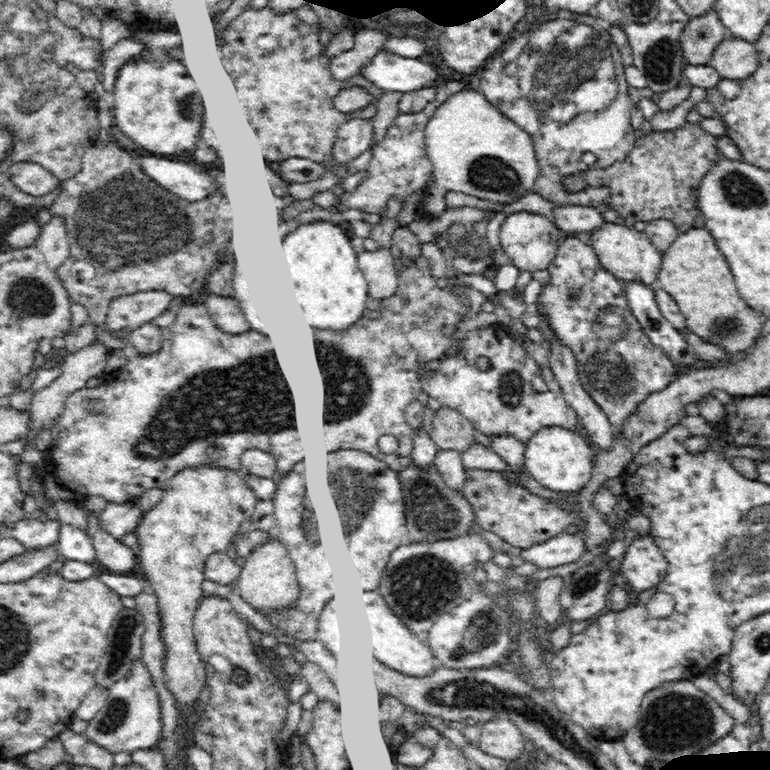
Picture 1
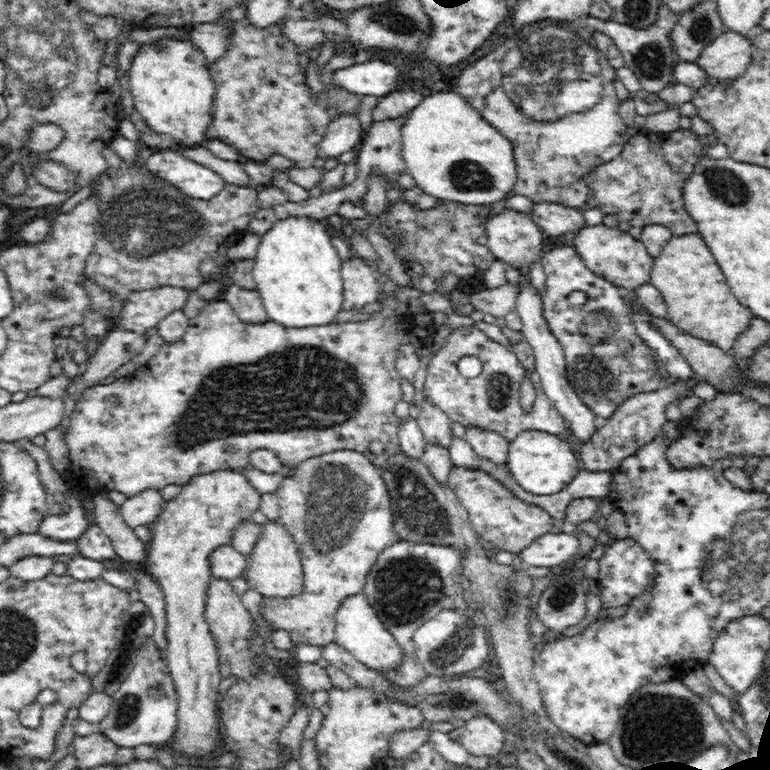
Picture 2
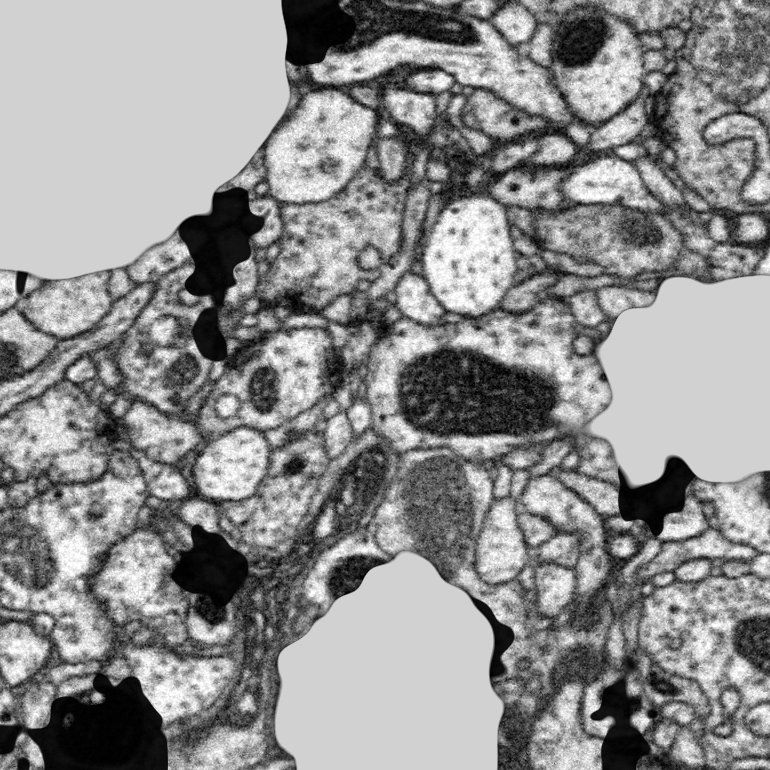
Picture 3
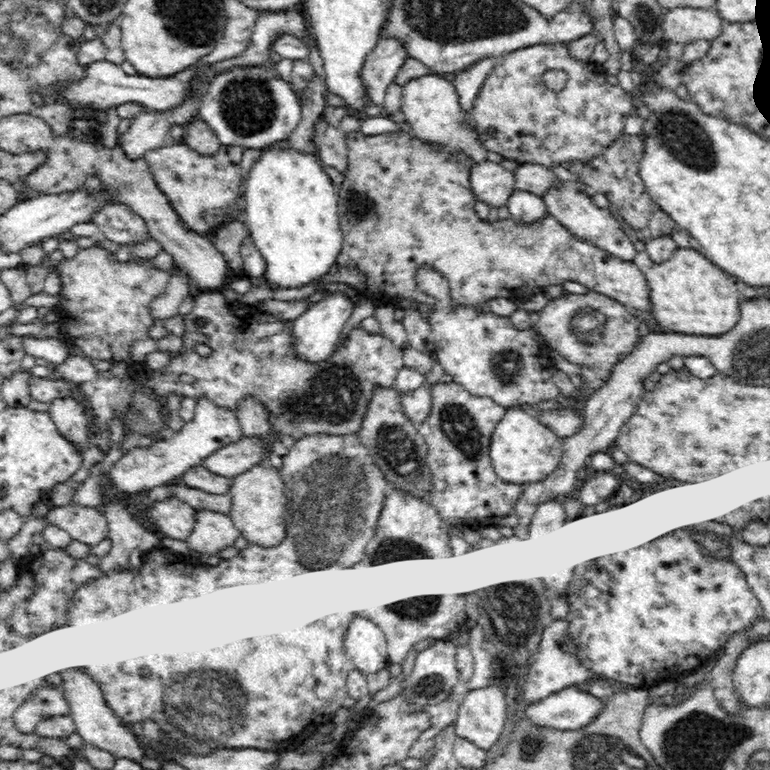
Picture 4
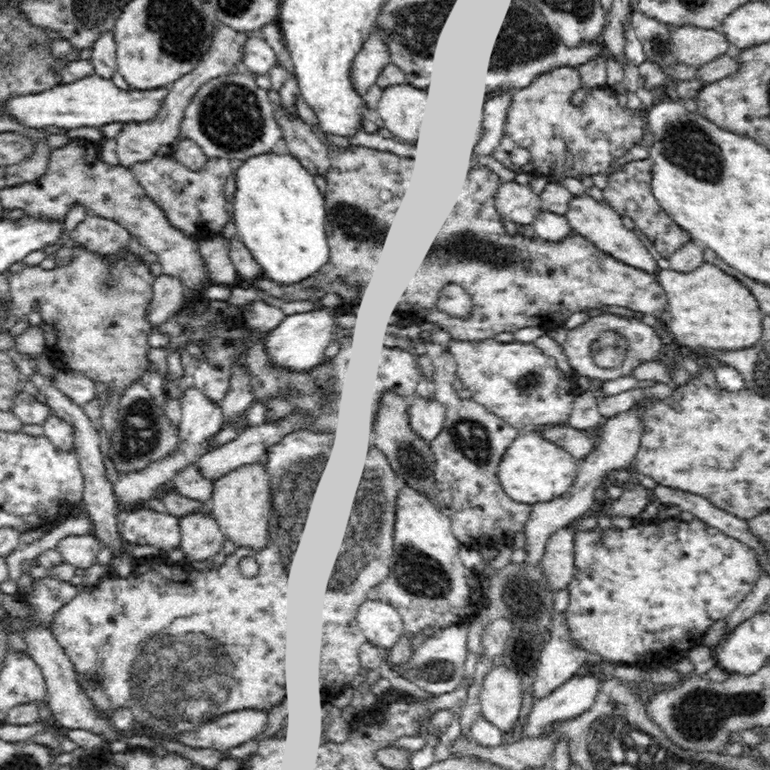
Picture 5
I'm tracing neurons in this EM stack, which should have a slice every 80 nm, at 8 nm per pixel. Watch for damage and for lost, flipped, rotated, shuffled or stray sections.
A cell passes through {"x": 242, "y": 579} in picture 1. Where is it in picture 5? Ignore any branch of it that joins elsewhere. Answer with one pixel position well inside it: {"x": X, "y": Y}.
{"x": 241, "y": 502}

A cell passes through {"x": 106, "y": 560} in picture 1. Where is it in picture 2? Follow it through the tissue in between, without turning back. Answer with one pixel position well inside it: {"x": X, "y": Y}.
{"x": 125, "y": 542}

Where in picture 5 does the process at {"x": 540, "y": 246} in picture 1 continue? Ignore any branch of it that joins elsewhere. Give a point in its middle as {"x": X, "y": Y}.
{"x": 516, "y": 202}

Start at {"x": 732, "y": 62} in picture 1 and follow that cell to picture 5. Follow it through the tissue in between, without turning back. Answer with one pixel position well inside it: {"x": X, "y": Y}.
{"x": 692, "y": 46}

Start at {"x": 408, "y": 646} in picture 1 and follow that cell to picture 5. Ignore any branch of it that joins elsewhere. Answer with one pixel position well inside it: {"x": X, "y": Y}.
{"x": 382, "y": 626}

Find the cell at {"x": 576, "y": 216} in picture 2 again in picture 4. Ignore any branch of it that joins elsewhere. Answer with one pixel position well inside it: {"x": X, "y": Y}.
{"x": 533, "y": 179}

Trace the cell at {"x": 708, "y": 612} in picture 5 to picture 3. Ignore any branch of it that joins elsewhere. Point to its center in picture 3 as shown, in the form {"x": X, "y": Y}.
{"x": 137, "y": 580}

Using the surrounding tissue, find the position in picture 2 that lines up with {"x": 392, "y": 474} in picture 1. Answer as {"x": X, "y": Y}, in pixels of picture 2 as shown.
{"x": 381, "y": 476}

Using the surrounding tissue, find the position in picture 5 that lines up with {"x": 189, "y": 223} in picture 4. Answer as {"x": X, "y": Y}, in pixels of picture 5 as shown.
{"x": 177, "y": 233}

